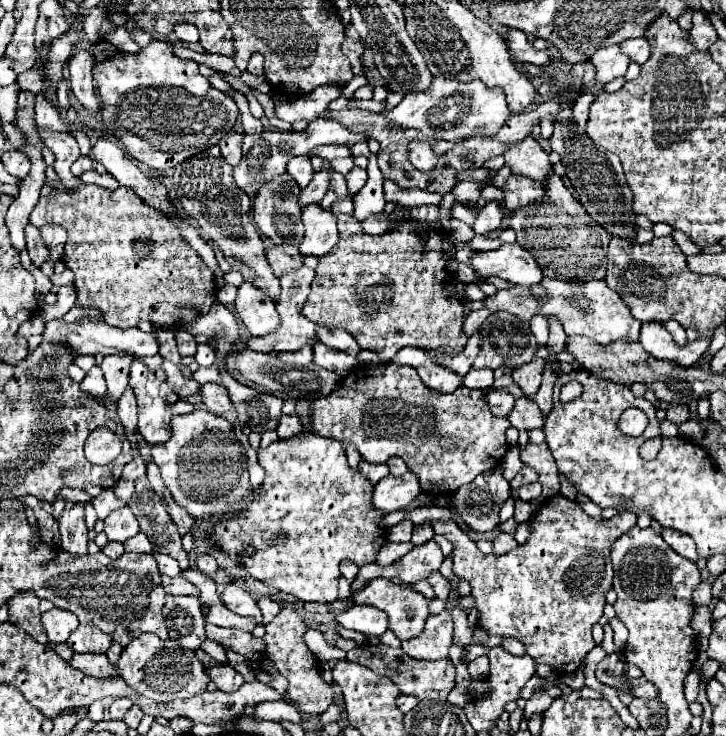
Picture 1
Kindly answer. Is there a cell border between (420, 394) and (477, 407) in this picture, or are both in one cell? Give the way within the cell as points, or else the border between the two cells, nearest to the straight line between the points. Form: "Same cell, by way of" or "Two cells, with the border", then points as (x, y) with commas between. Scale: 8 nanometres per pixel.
Same cell, by way of (450, 404)

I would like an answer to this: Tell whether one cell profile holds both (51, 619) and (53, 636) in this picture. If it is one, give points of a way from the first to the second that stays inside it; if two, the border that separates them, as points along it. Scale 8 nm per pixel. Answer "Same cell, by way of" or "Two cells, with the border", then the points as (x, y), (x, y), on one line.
Same cell, by way of (51, 628)

